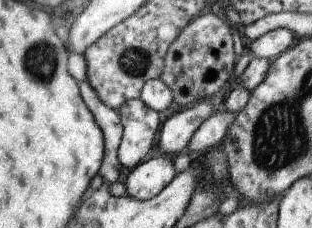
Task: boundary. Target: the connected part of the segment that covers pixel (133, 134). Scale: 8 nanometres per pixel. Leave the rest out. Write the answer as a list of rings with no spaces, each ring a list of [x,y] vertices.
[[[139,98],[125,102],[116,109],[116,113],[122,127],[116,151],[117,161],[121,167],[133,169],[155,145],[159,115]]]

